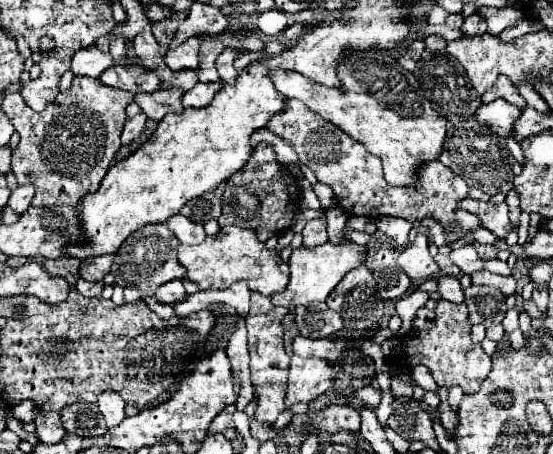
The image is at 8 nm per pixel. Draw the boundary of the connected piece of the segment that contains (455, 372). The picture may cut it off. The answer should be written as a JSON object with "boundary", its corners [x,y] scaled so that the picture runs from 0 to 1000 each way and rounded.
{"boundary":[[[790,661],[787,674],[787,722],[779,727],[743,727],[729,749],[725,767],[711,780],[711,793],[732,797],[732,815],[750,802],[769,802],[794,850],[834,850],[841,868],[859,868],[888,815],[888,789],[870,762],[859,762],[848,744],[852,718],[844,709],[844,674],[819,670],[812,661]]]}

